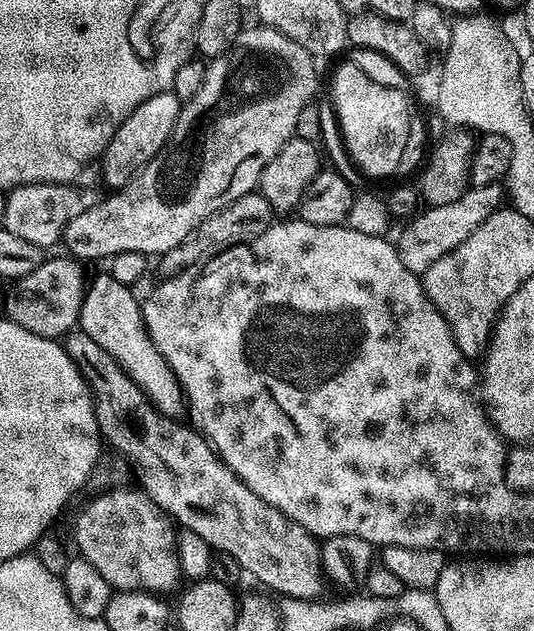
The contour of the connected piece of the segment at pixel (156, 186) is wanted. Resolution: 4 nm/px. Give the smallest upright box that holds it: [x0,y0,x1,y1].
[64,25,318,261]

